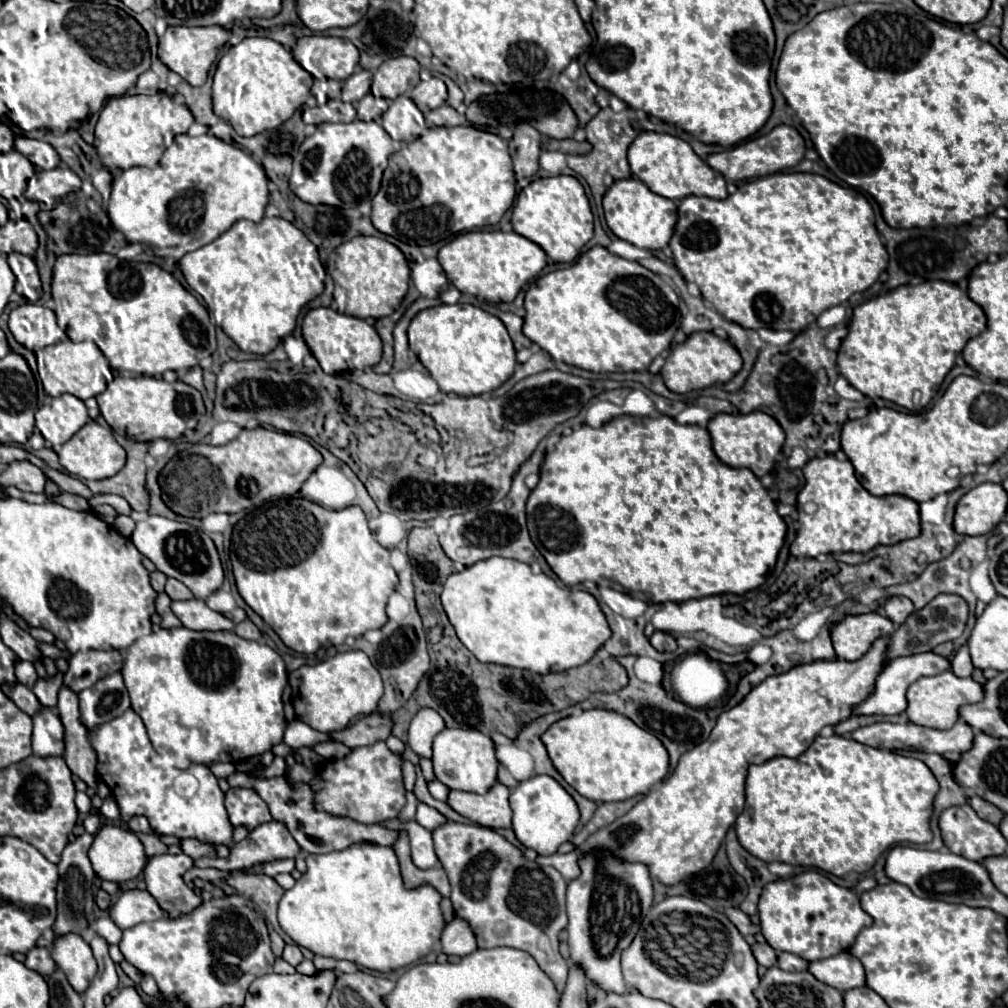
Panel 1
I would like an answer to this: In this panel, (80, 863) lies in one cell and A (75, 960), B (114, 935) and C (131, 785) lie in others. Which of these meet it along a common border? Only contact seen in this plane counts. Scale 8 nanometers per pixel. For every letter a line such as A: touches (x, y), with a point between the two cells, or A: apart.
A: touches (68, 932)
B: touches (87, 923)
C: apart

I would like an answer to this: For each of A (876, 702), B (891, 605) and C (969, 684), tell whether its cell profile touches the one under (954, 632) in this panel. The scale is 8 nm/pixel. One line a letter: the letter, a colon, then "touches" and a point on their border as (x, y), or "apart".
A: touches (906, 656)
B: touches (906, 620)
C: apart

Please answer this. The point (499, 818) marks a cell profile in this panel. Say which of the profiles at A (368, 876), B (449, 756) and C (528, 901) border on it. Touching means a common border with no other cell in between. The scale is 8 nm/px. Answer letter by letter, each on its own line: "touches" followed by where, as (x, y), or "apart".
A: apart
B: touches (476, 792)
C: touches (481, 825)

